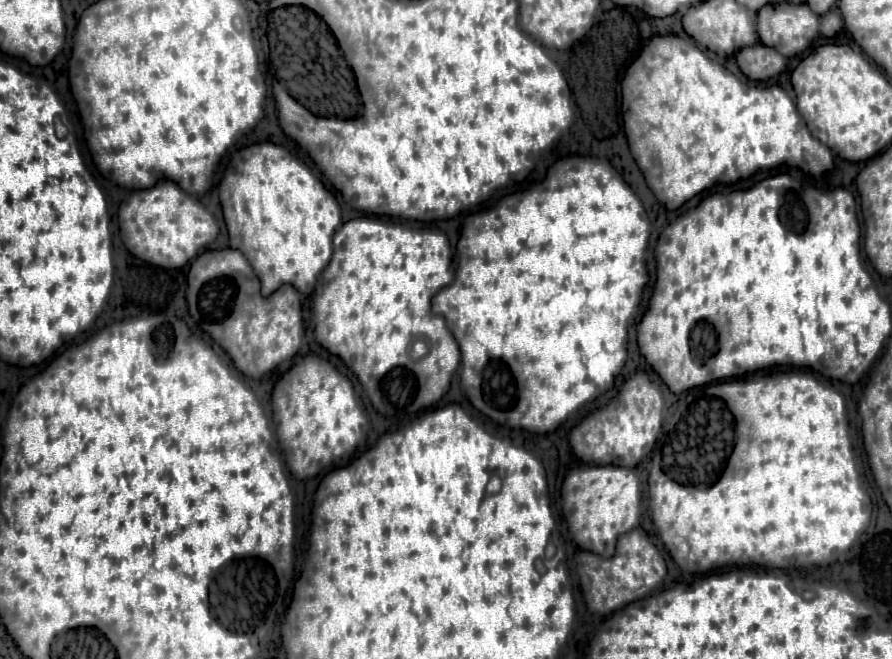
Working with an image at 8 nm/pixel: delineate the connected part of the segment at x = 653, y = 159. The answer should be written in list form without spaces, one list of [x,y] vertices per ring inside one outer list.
[[[655,35],[649,39],[637,59],[627,67],[621,81],[621,95],[631,155],[639,159],[639,169],[645,173],[649,189],[667,209],[679,209],[693,195],[713,187],[713,183],[733,183],[761,169],[789,165],[819,177],[833,167],[831,151],[809,133],[793,99],[781,87],[741,83],[731,71],[709,59],[695,43],[677,35]]]

